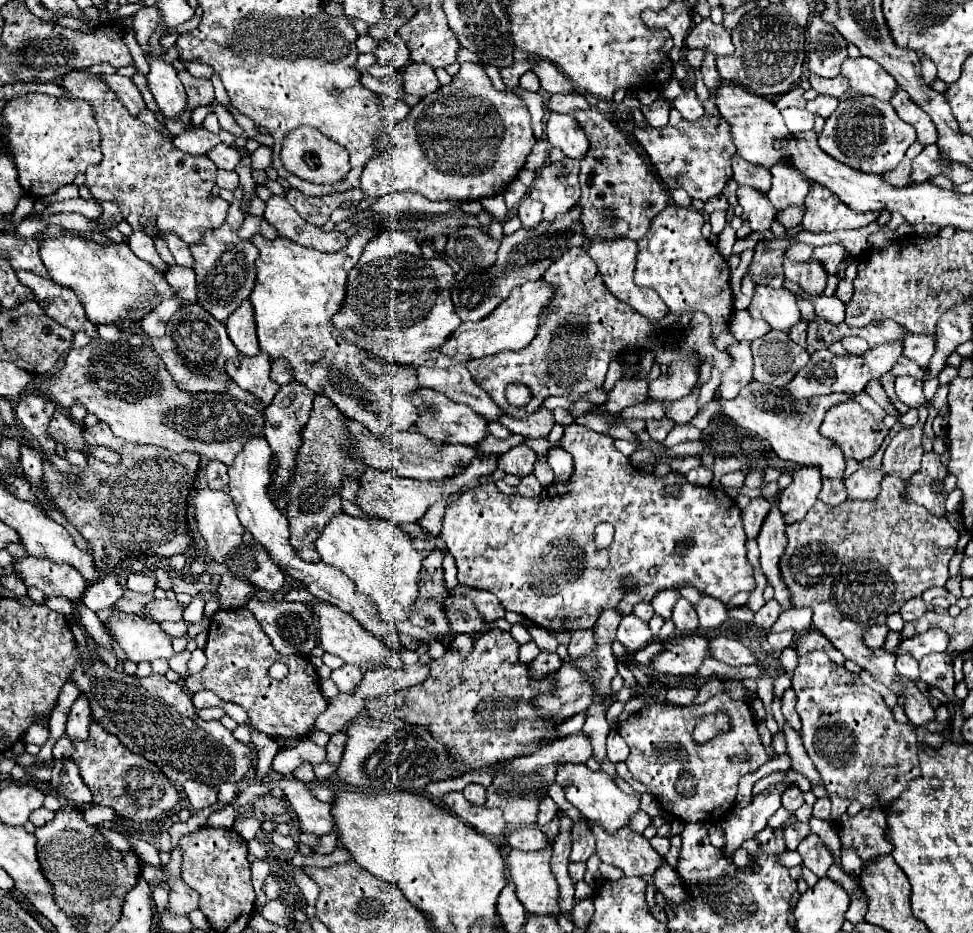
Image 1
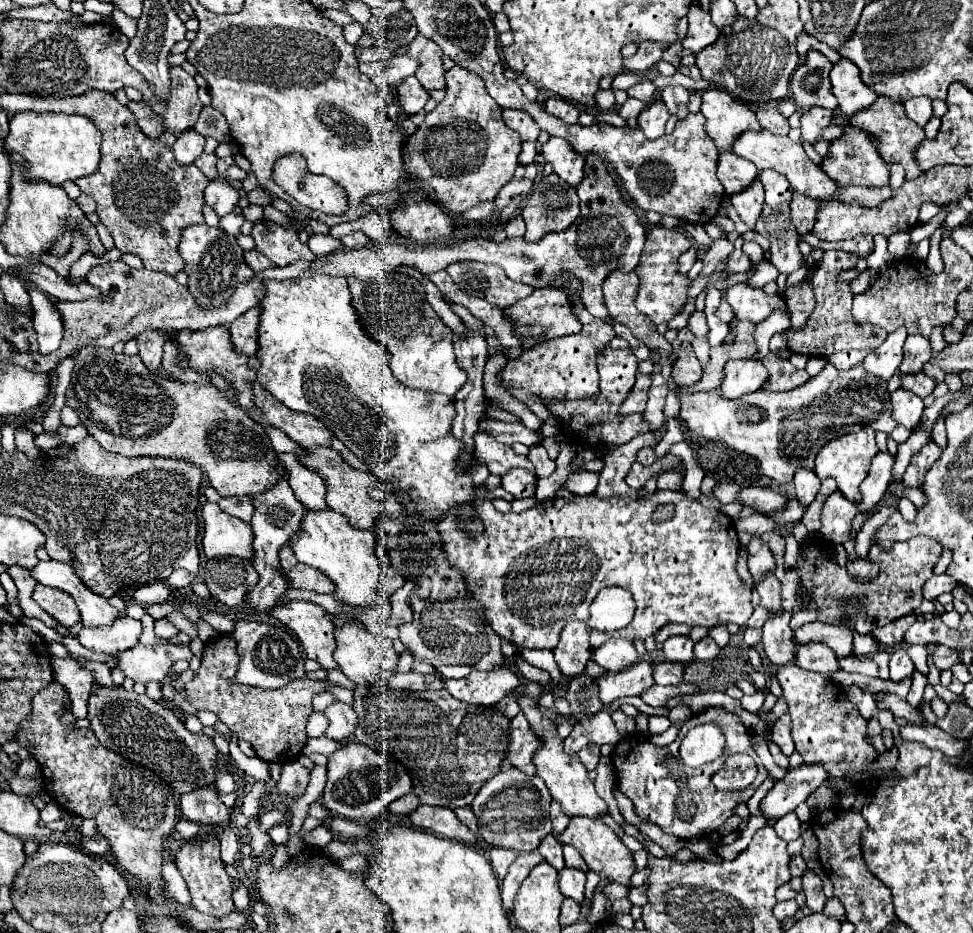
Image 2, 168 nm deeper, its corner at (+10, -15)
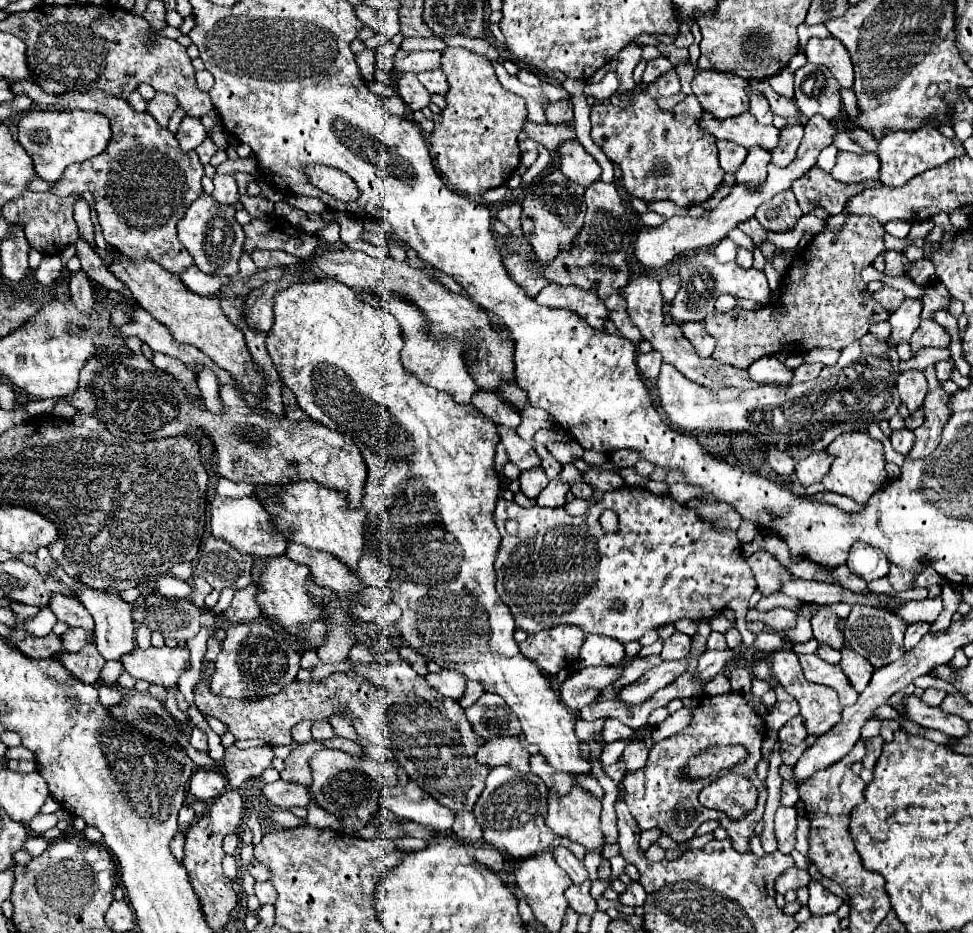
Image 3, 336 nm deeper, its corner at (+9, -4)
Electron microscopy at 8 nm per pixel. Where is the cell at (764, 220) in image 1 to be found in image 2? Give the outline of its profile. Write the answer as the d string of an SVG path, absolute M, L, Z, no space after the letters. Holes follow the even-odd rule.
M756 177L754 183L750 183L750 187L732 195L732 205L738 211L738 215L742 217L742 221L750 229L754 229L754 223L756 223L758 215L762 213L762 205L764 205L764 187L762 187L760 177Z

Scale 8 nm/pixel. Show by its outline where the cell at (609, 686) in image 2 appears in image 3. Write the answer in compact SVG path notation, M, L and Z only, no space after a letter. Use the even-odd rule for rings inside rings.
M623 666L615 668L583 668L573 672L563 684L561 684L561 698L571 710L581 710L587 704L593 704L601 692L615 684L623 674Z

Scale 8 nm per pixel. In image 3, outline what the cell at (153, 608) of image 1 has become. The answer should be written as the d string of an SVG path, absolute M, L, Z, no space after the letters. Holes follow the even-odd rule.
M69 628L61 638L65 652L79 652L87 644L87 640L95 640L95 632L87 632L85 628Z

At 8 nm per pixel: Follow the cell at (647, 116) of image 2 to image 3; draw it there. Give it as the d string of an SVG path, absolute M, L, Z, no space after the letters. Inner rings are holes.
M675 70L665 74L665 76L661 76L659 80L651 82L647 86L647 92L649 92L649 96L653 96L653 100L657 100L661 96L673 96L679 90L681 90L681 86L679 86L679 76L675 74Z

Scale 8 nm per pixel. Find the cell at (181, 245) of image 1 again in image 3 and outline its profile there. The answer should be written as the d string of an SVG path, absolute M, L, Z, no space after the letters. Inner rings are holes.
M195 264L189 266L189 268L181 274L181 280L183 280L183 284L185 284L191 292L201 294L201 296L217 294L217 290L221 290L225 284L231 282L231 278L215 278L215 276L209 276L209 274L201 272Z

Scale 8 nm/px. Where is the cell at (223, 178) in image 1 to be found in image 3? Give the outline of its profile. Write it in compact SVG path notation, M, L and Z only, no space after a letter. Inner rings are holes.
M217 174L213 178L213 184L215 184L215 190L213 190L213 198L219 202L219 204L235 204L239 200L239 194L237 194L237 182L233 176L221 176Z

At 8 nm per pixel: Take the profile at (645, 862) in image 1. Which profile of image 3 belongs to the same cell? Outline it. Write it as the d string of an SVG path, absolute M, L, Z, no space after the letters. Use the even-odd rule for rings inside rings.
M573 786L567 796L549 792L549 814L545 824L559 836L583 844L587 850L601 850L605 836L599 828L601 802L581 786Z

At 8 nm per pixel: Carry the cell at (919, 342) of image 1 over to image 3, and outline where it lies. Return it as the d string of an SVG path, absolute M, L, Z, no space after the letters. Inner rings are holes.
M921 320L919 328L911 336L911 354L925 346L937 346L937 348L947 348L949 346L949 334L945 328L941 328L935 320Z

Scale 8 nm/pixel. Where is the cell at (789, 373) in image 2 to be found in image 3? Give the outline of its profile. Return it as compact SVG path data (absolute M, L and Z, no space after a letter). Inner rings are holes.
M801 364L799 368L793 370L793 382L807 382L819 376L823 364Z

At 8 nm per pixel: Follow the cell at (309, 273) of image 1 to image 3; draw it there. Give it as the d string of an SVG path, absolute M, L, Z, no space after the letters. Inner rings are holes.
M335 278L299 282L299 284L293 284L291 288L281 290L281 292L275 294L275 324L267 334L267 352L273 358L275 368L281 372L283 384L297 396L297 402L299 402L301 410L307 412L309 418L313 418L313 420L329 426L329 428L335 428L339 432L349 434L351 440L359 446L359 450L363 454L363 460L369 468L367 482L365 482L363 510L369 514L367 516L365 548L367 548L367 552L373 552L373 562L359 562L359 578L365 584L371 584L371 586L377 584L377 586L389 586L393 590L397 590L395 592L395 604L401 608L401 616L399 616L399 620L393 622L393 626L399 628L403 640L411 648L421 652L427 660L435 660L441 668L457 670L463 676L467 676L469 680L481 682L487 692L497 692L507 702L507 706L517 714L527 742L535 744L539 748L539 754L555 770L563 770L573 778L579 776L579 774L591 776L591 764L581 756L581 750L579 750L581 742L577 740L575 730L573 730L575 714L569 708L565 708L565 704L559 702L559 696L553 692L553 688L549 684L549 678L543 676L541 668L519 652L519 646L513 638L513 632L515 632L513 616L511 616L509 608L503 604L503 600L499 598L499 594L495 592L495 580L497 578L495 578L495 570L493 570L493 560L495 560L501 536L499 536L499 530L493 522L493 508L495 508L495 502L499 498L499 478L497 478L495 464L493 464L495 448L499 444L499 434L493 426L493 420L489 416L485 416L483 412L479 412L473 404L455 404L451 400L451 394L429 388L423 382L419 382L413 374L405 372L403 366L401 366L401 360L399 360L401 348L403 348L403 338L401 338L401 328L395 322L395 318L389 312L385 312L383 308L373 308L373 306L365 304L361 298L357 298L357 292L353 288L347 288L343 282L339 282Z

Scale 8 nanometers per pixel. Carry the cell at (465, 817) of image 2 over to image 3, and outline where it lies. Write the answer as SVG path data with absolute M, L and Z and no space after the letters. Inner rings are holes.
M459 812L453 824L453 832L459 838L467 838L467 840L479 840L481 838L481 828L473 816L473 812Z

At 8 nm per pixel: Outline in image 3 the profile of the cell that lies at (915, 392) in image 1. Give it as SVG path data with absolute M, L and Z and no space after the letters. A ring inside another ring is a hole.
M909 370L897 378L897 390L901 402L907 406L909 412L913 413L923 404L923 398L927 396L927 380L923 372Z

